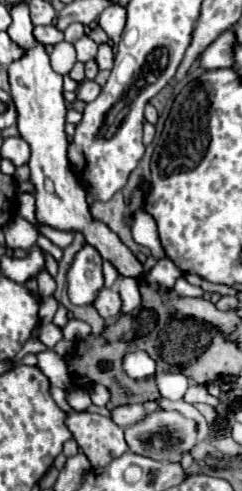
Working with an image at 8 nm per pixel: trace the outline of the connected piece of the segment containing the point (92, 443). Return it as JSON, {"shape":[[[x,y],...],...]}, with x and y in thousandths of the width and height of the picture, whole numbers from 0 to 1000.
{"shape":[[[368,837],[285,841],[277,870],[384,951],[450,947],[475,931],[533,919],[508,890],[508,870],[475,866],[459,849]]]}

